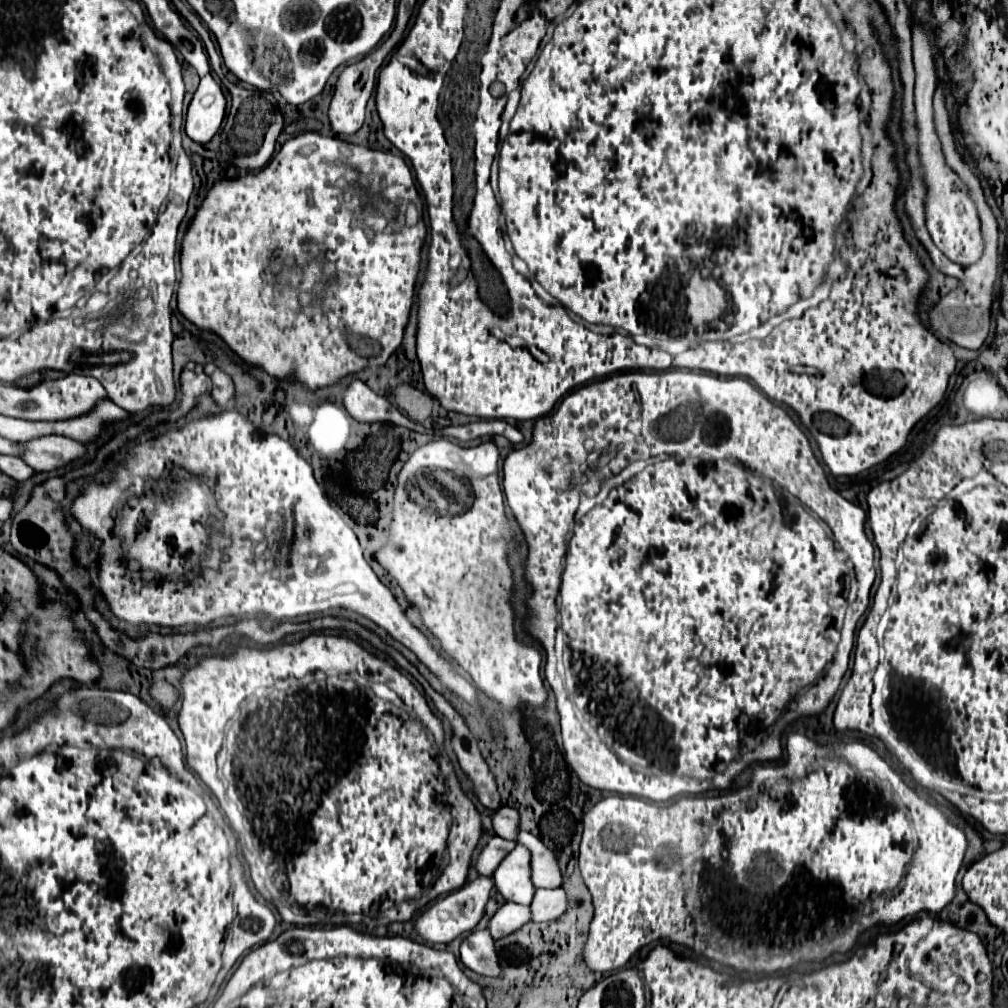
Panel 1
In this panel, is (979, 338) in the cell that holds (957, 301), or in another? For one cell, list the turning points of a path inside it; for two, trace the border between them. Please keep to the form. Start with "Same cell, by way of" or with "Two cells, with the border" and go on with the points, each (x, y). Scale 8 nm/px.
Same cell, by way of (970, 320)

